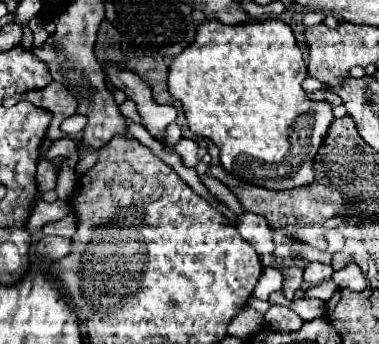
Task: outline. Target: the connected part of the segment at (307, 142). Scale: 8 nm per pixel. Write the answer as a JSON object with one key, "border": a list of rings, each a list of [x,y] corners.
{"border":[[[209,19],[197,25],[195,39],[169,67],[169,93],[181,101],[189,129],[213,139],[221,149],[223,167],[241,181],[267,189],[295,189],[313,181],[313,159],[333,121],[333,105],[309,99],[303,89],[307,67],[291,27],[279,19],[223,25]]]}

